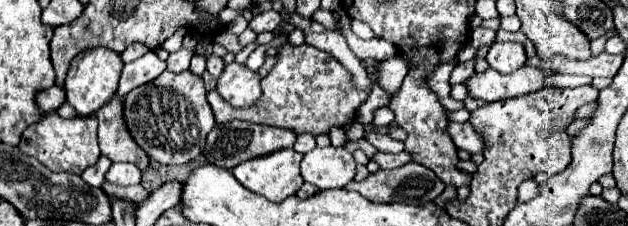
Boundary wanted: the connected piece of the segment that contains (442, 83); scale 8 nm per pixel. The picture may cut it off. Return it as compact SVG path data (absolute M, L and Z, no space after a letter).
M438 64L436 72L430 72L430 80L426 80L430 84L430 88L434 88L434 92L438 92L438 100L444 104L444 108L448 110L460 110L462 102L456 102L450 98L450 64Z

